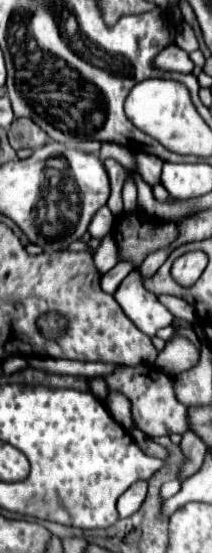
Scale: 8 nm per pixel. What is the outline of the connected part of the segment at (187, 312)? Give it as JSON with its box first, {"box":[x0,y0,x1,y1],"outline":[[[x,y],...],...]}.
{"box":[159,295,195,323],"outline":[[[159,295],[159,301],[161,301],[175,317],[179,317],[179,319],[183,319],[183,321],[187,321],[187,323],[195,323],[195,311],[193,311],[193,307],[191,307],[187,301],[183,301],[183,299],[179,299],[179,297],[173,297],[173,295]]]}

